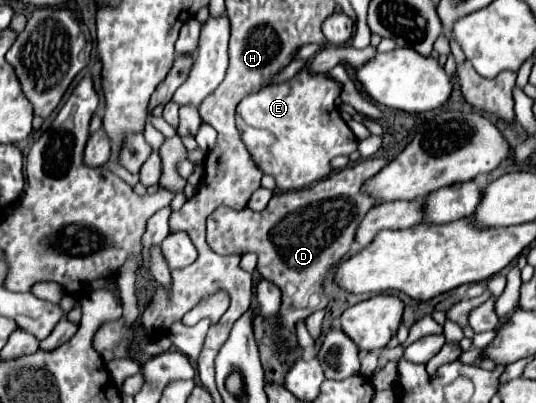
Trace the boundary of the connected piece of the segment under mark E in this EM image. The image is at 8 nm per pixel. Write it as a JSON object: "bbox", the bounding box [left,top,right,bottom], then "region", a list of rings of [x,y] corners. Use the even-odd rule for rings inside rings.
{"bbox":[237,69,357,189],"region":[[[303,69],[291,81],[267,85],[237,105],[241,139],[263,173],[275,177],[277,189],[305,189],[331,173],[329,161],[333,157],[349,155],[357,149],[357,139],[335,105],[339,93],[341,85],[335,79]]]}

